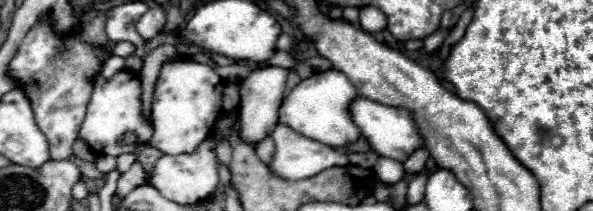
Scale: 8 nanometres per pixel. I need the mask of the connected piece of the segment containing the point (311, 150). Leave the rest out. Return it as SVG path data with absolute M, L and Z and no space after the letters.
M278 124L276 126L276 148L272 154L272 162L268 170L286 180L304 180L316 176L318 172L332 166L346 166L348 156L338 150L324 146L320 142L312 142L296 134L292 128Z

